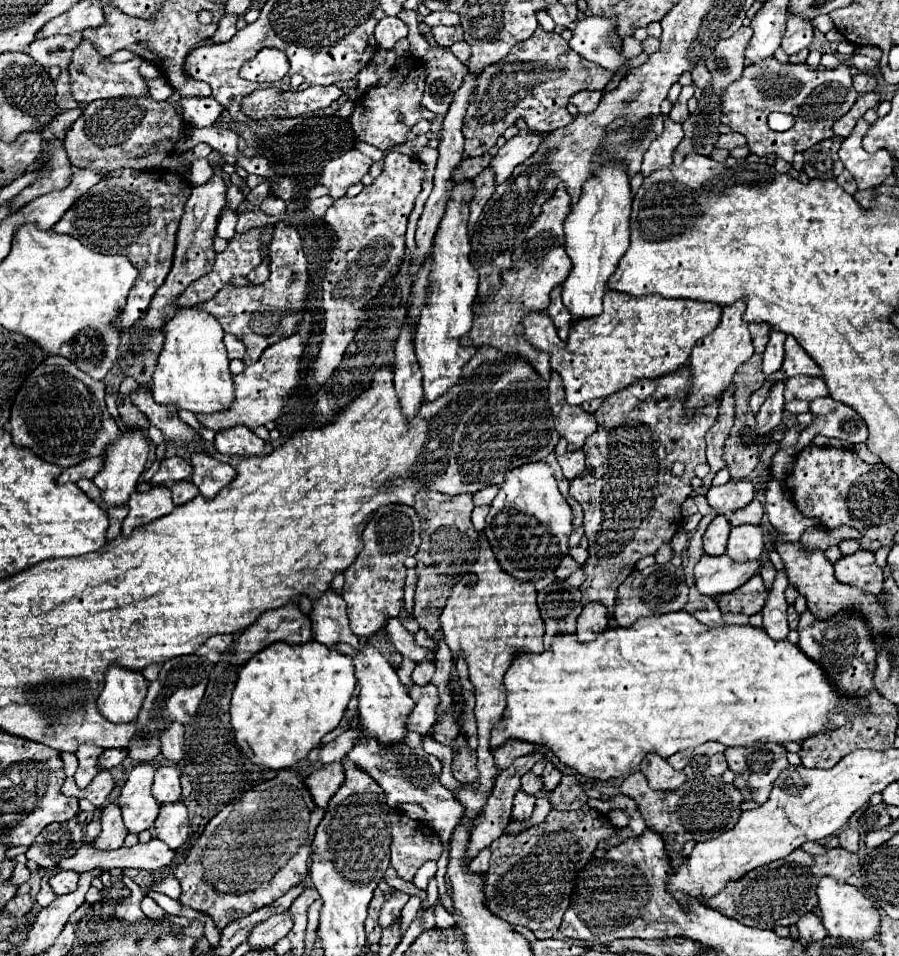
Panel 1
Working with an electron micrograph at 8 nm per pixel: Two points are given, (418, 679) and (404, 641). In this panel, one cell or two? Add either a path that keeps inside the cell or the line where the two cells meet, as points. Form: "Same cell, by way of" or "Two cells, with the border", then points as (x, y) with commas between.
Two cells, with the border (417, 664), (423, 663), (423, 661), (426, 659), (430, 659), (435, 664)

